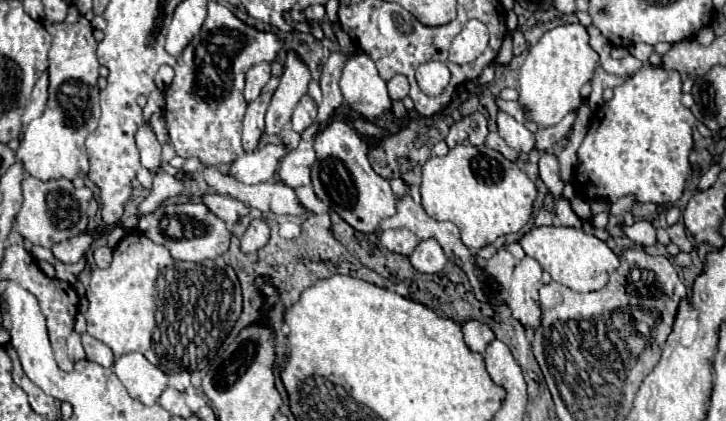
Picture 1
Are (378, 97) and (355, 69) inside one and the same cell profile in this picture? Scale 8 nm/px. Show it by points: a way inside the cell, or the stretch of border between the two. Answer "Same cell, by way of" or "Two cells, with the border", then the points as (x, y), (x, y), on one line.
Same cell, by way of (369, 83)

